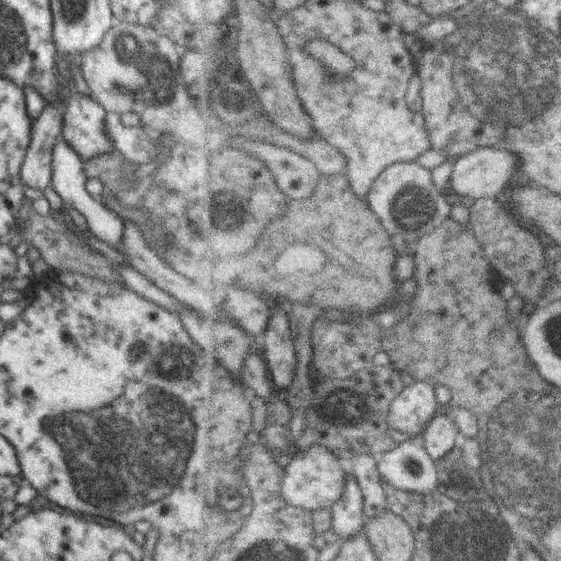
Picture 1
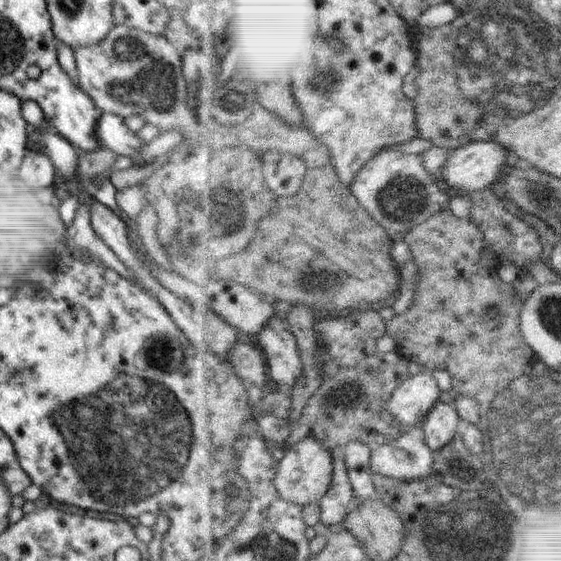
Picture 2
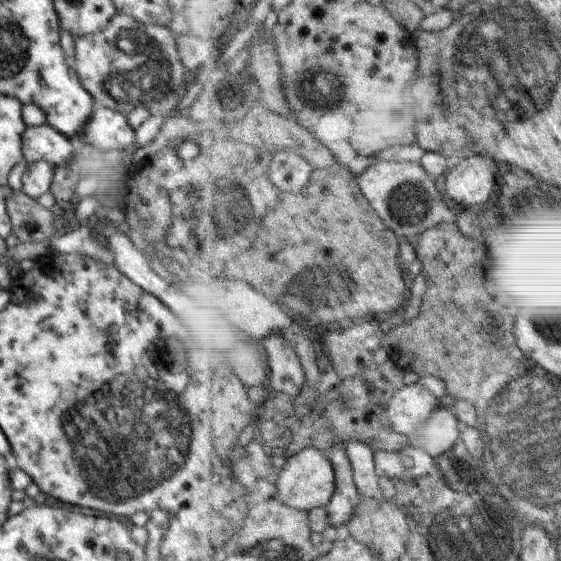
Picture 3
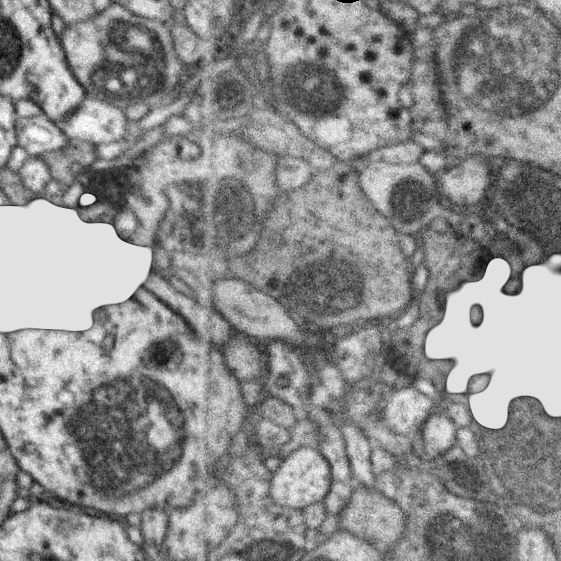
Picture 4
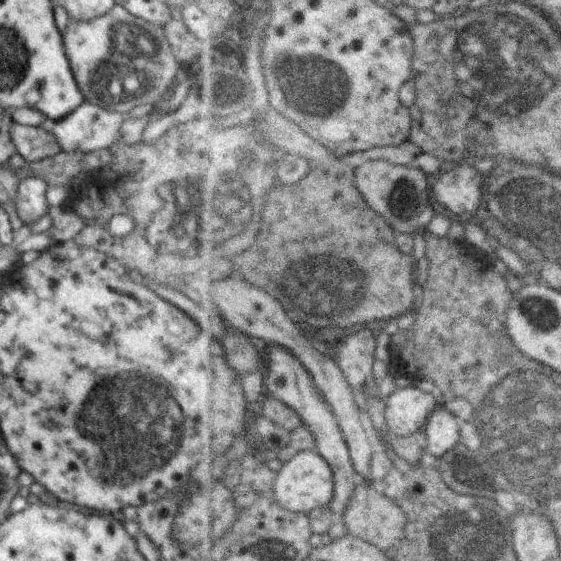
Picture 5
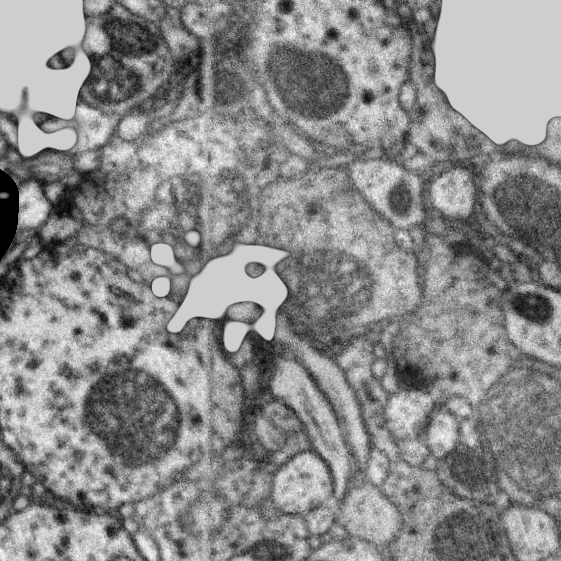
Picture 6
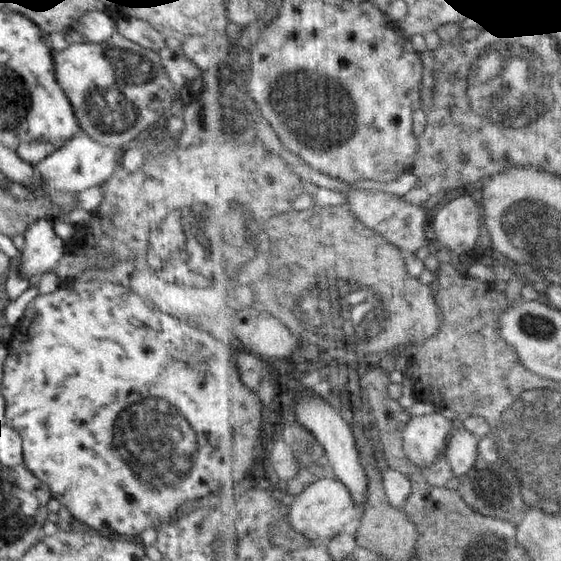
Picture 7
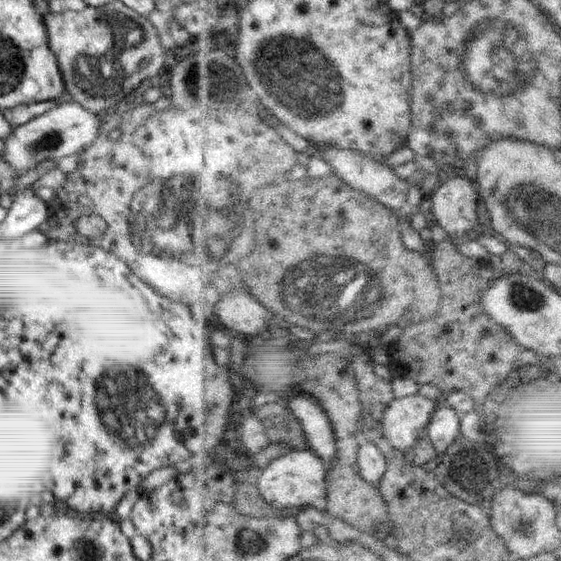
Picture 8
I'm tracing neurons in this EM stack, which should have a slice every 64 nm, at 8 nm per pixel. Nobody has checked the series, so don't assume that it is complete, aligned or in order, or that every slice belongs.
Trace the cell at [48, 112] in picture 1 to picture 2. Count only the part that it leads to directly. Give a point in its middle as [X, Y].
[36, 170]

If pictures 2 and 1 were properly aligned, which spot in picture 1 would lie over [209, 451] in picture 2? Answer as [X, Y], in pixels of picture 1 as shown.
[206, 459]

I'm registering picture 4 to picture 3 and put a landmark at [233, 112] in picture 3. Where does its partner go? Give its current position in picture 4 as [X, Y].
[234, 113]

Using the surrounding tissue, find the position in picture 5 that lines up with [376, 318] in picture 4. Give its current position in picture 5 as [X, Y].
[373, 316]

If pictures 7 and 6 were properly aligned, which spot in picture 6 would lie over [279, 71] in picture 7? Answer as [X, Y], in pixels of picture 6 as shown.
[271, 40]

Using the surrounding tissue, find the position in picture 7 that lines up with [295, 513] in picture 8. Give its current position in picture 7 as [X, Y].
[324, 543]

